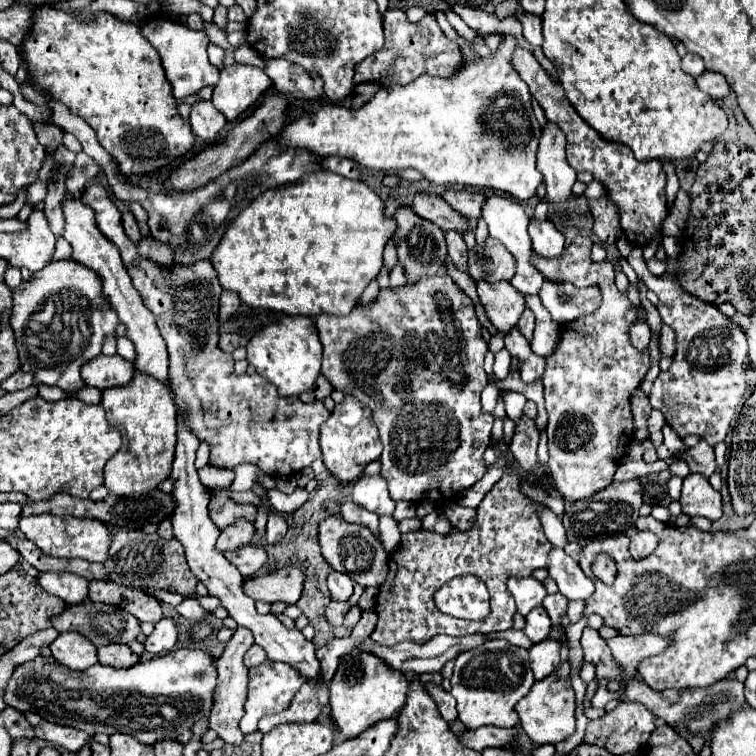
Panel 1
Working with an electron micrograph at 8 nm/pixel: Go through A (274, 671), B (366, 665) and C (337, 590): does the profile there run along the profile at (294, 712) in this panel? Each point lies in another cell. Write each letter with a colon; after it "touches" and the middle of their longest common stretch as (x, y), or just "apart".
A: touches (282, 709)
B: touches (328, 696)
C: apart

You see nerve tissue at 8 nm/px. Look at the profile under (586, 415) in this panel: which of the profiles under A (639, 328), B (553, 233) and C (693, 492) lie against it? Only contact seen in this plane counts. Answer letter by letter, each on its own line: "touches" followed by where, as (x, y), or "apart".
A: touches (629, 336)
B: touches (549, 258)
C: apart

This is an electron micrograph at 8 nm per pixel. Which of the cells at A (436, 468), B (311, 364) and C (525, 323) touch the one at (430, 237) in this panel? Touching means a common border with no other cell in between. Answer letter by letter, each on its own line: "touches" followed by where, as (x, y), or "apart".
A: touches (423, 276)
B: apart
C: apart

